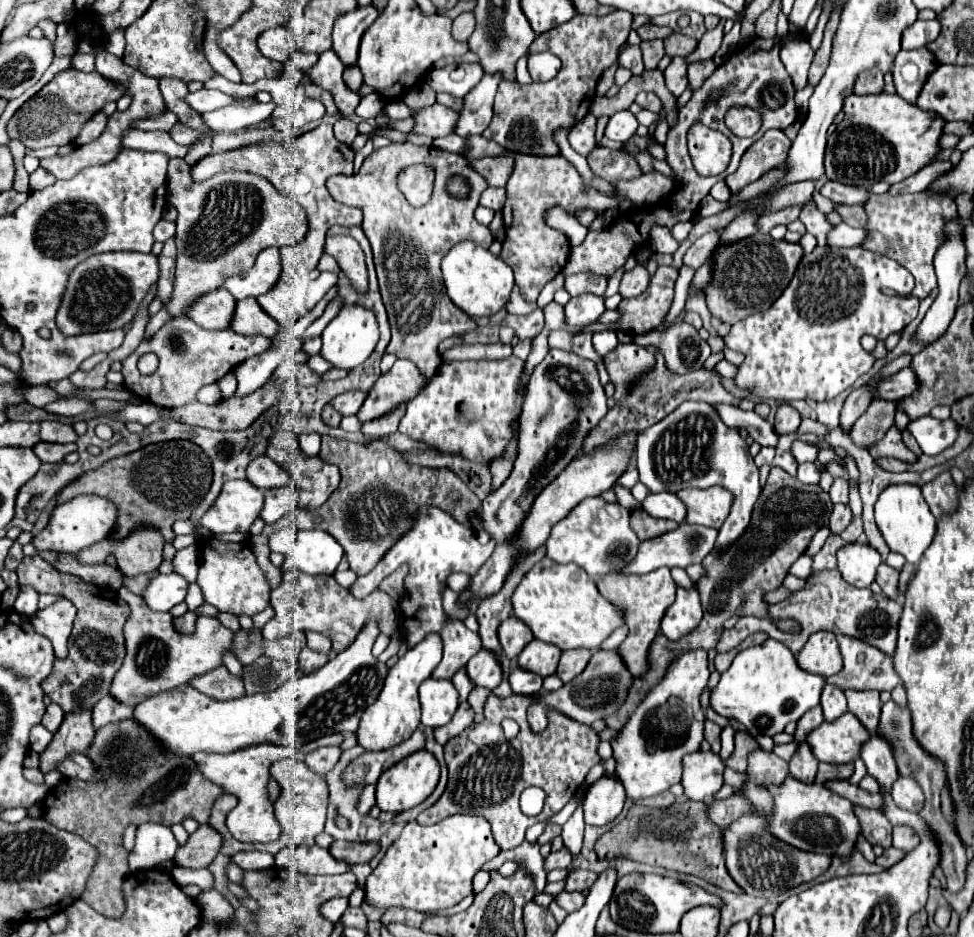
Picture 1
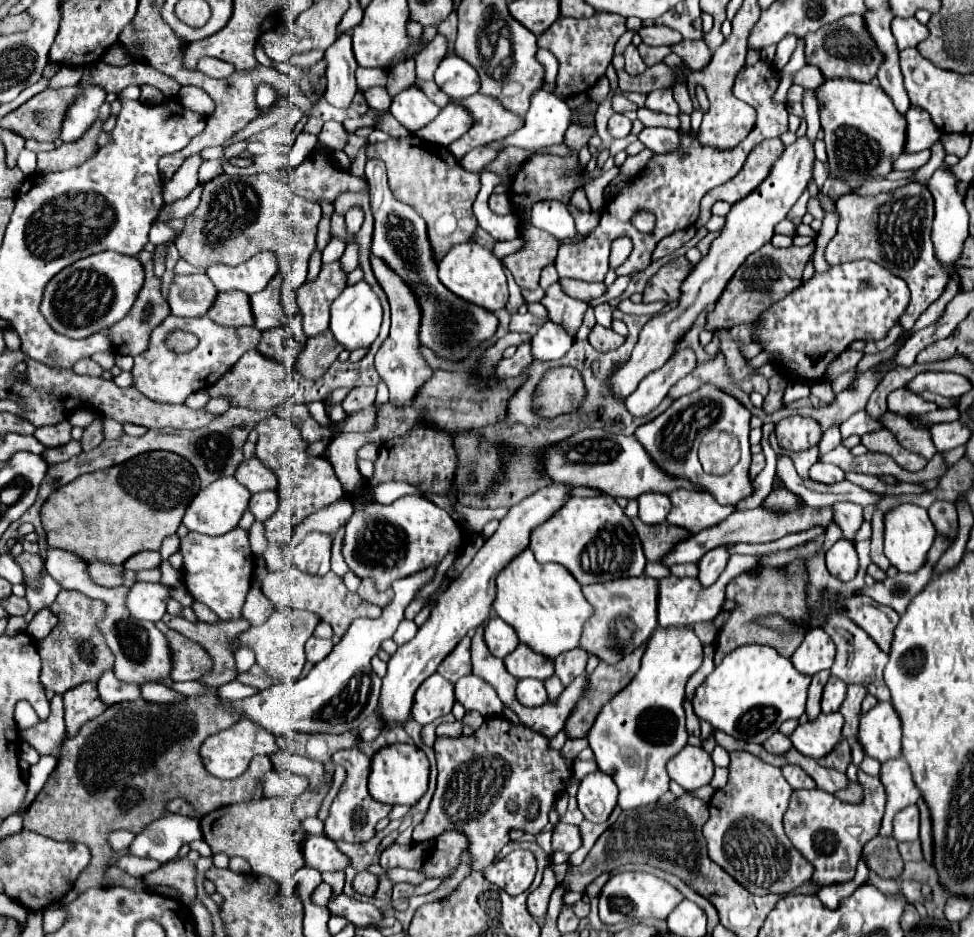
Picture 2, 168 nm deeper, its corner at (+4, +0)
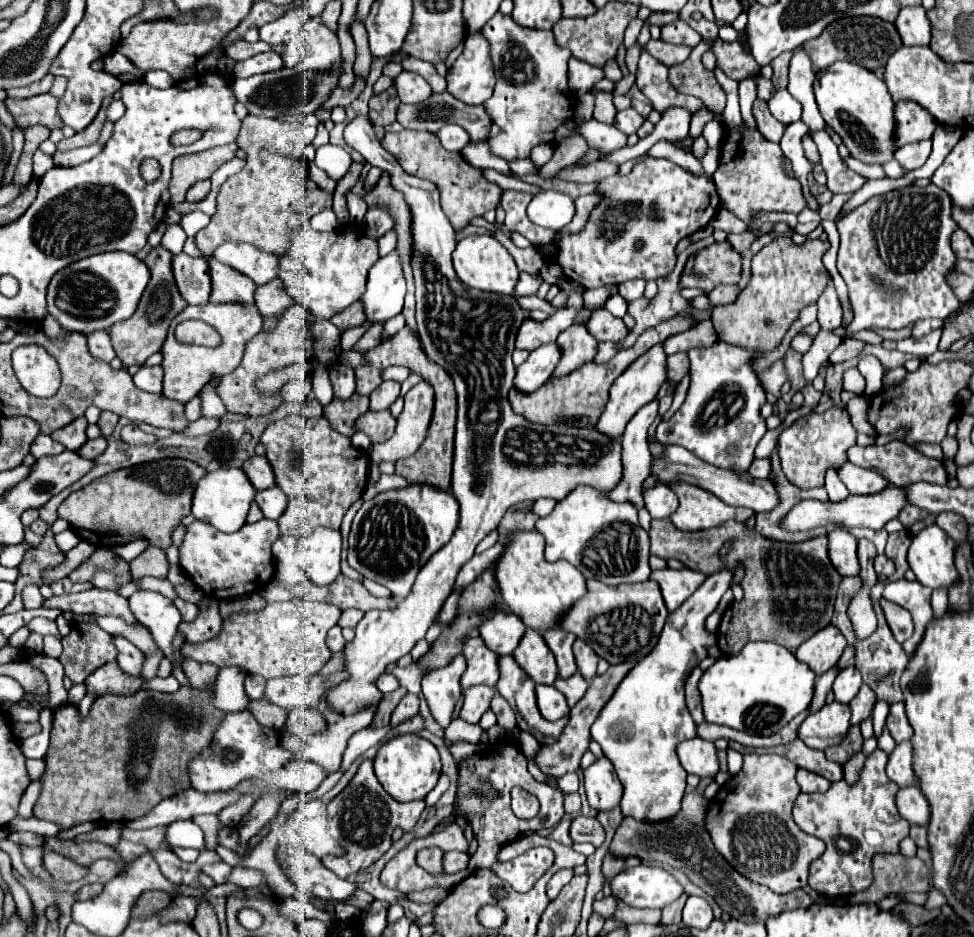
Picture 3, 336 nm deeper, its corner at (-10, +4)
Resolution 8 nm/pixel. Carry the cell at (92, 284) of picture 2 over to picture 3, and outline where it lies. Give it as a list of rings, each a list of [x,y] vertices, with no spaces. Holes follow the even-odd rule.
[[[112,251],[80,259],[50,279],[48,313],[68,331],[88,335],[96,329],[110,329],[114,323],[132,317],[148,279],[148,267],[130,253]]]

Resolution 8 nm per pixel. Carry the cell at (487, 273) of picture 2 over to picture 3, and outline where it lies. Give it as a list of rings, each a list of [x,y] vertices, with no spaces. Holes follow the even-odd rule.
[[[468,235],[462,241],[458,241],[454,253],[454,269],[460,281],[468,287],[480,289],[480,291],[490,291],[490,293],[500,293],[500,295],[512,295],[514,287],[518,283],[518,267],[510,253],[504,249],[504,245],[494,239],[492,235]]]

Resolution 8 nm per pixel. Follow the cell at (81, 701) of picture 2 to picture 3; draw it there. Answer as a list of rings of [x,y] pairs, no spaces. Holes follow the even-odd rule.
[[[110,661],[104,663],[102,667],[98,667],[94,673],[88,675],[86,679],[86,687],[90,693],[136,693],[142,687],[142,677],[132,677],[128,673],[124,673],[118,665],[118,661]]]

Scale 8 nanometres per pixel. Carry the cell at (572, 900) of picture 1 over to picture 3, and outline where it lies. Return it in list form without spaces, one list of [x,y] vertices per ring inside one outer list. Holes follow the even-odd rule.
[[[610,895],[610,897],[604,897],[600,901],[594,901],[594,911],[600,913],[602,917],[612,917],[616,911],[616,897]]]

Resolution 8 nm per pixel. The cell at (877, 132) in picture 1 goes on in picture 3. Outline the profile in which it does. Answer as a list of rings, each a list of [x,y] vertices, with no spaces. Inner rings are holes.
[[[838,61],[826,67],[826,71],[816,73],[814,95],[820,109],[820,115],[834,129],[848,147],[854,159],[862,163],[884,165],[894,157],[894,103],[884,87],[884,81],[878,79],[872,71],[850,63]]]

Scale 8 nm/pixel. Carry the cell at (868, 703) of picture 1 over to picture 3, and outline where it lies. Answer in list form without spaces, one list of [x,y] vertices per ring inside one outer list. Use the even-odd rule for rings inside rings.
[[[862,685],[860,691],[858,691],[858,695],[848,703],[850,713],[852,713],[850,725],[858,725],[864,719],[868,719],[870,713],[872,713],[874,703],[876,703],[876,695],[872,695],[872,689],[868,685]]]

